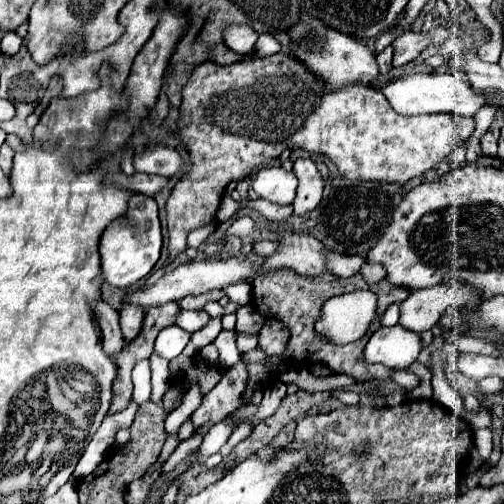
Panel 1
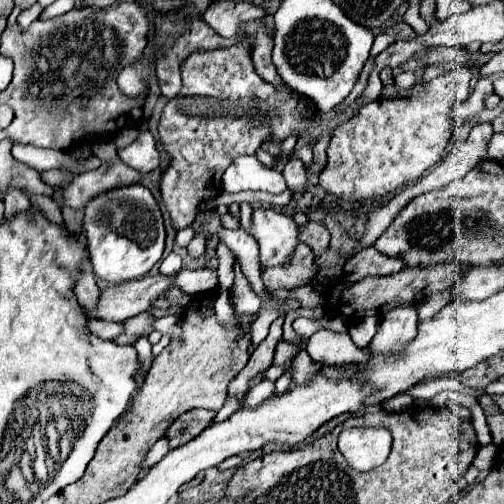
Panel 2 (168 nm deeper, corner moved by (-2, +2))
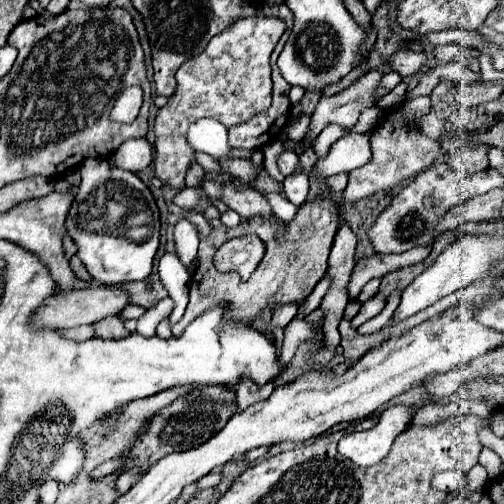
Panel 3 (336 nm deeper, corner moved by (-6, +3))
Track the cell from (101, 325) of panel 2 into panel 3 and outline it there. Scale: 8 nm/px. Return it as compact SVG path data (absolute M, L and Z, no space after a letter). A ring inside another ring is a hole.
M80 326L80 328L72 328L72 330L64 330L64 336L72 338L72 340L88 340L88 338L94 338L96 332L92 326Z

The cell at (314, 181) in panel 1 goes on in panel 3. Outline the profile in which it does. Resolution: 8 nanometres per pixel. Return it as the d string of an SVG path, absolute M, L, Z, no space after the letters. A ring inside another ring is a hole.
M290 150L282 152L280 158L278 158L278 168L280 168L280 172L282 172L284 176L290 176L290 174L298 172L298 170L300 170L298 154L296 154L296 152L290 152Z

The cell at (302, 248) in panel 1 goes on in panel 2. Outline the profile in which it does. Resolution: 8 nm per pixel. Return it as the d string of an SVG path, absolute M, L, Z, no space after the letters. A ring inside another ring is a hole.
M256 207L252 211L250 235L260 245L262 271L274 265L282 265L298 241L298 225L292 217L274 211L272 207Z

